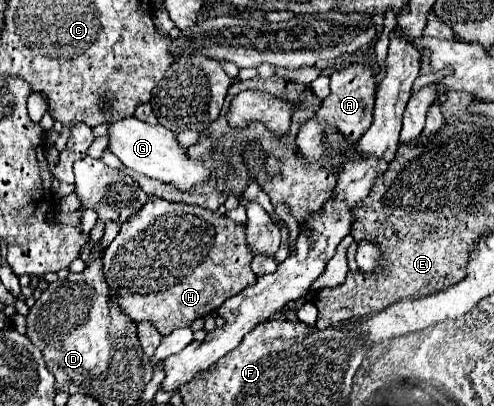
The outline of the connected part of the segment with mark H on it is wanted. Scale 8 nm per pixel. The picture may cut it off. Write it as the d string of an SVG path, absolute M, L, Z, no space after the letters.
M151 198L121 226L121 232L105 248L103 270L109 288L115 292L115 302L123 308L123 312L133 322L149 320L163 336L167 336L179 326L191 326L193 320L217 312L227 298L255 284L257 276L251 270L251 260L253 256L247 252L243 224L233 222L221 212Z

